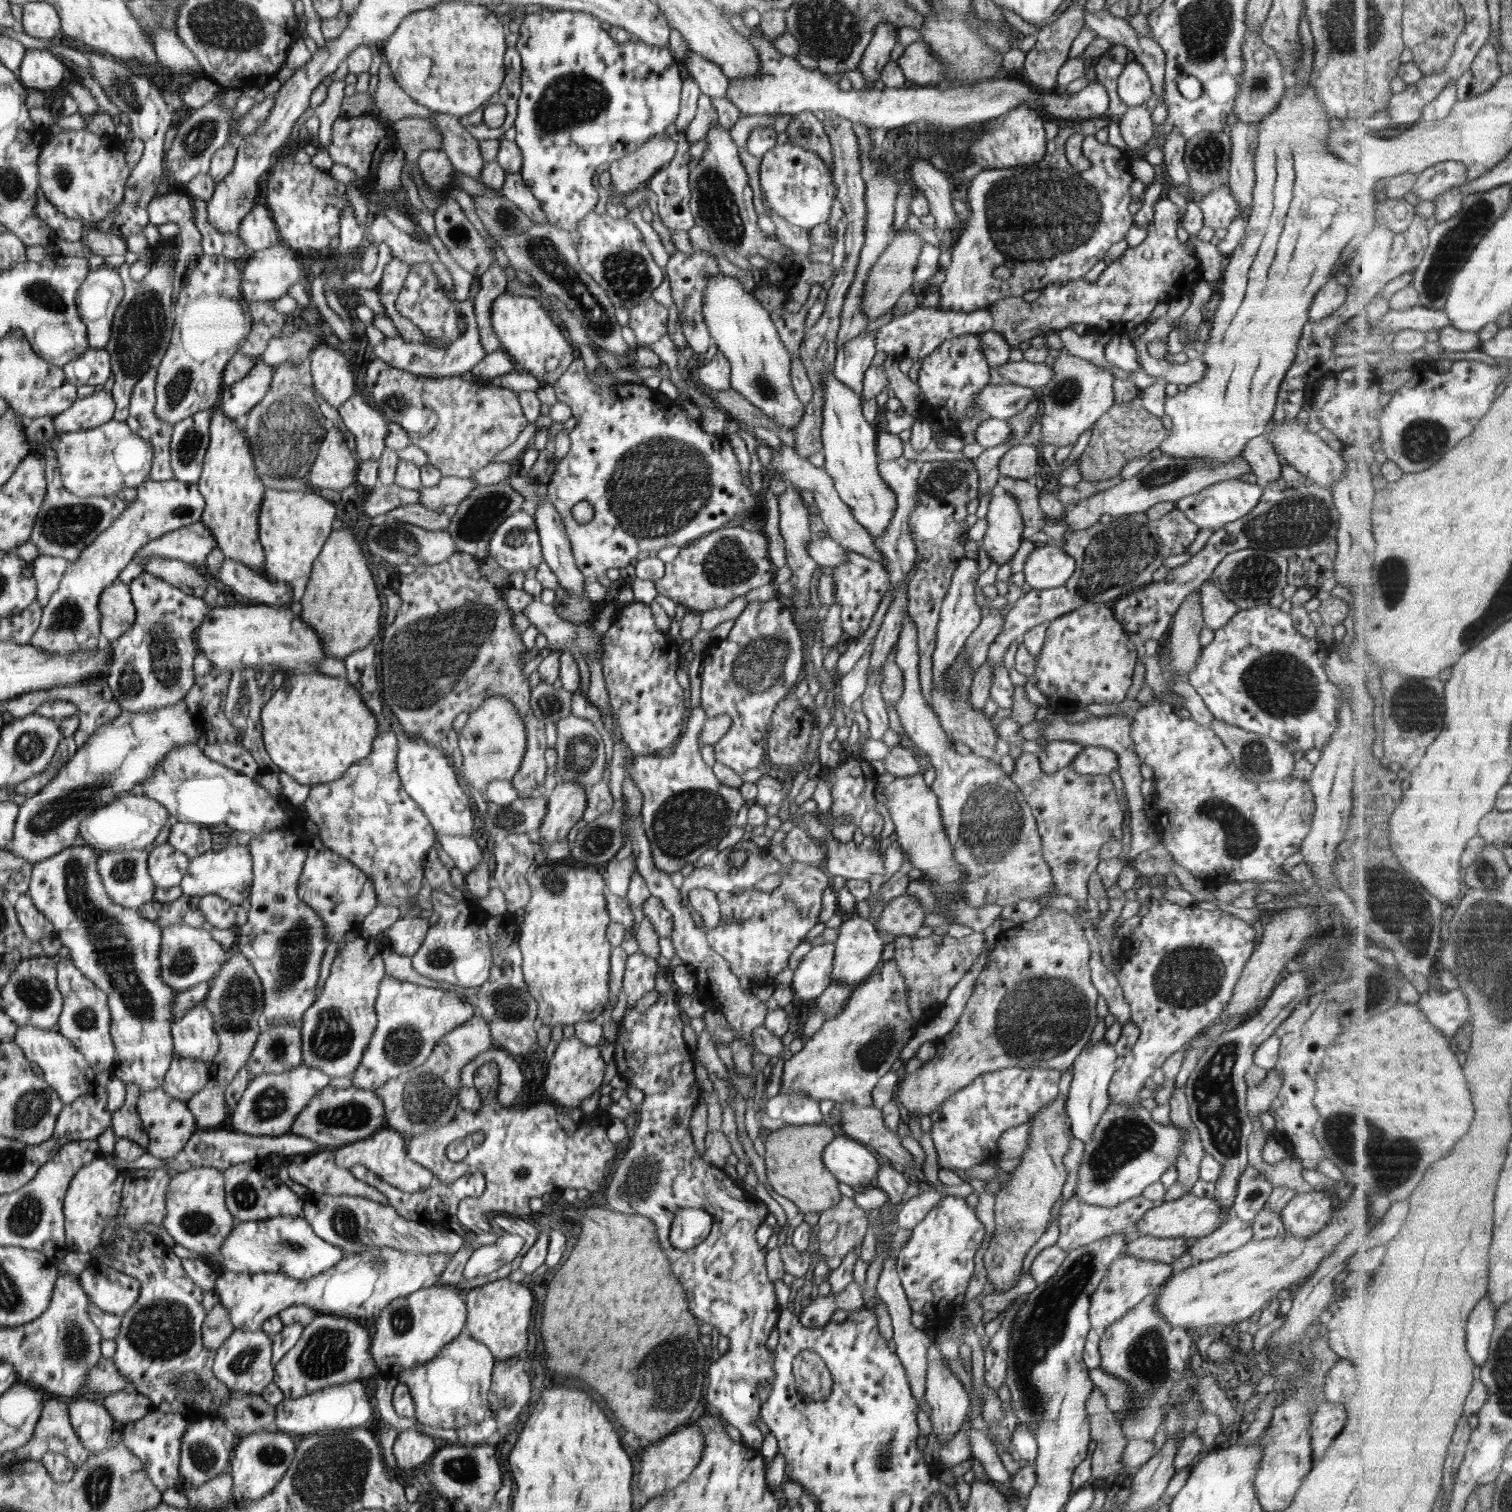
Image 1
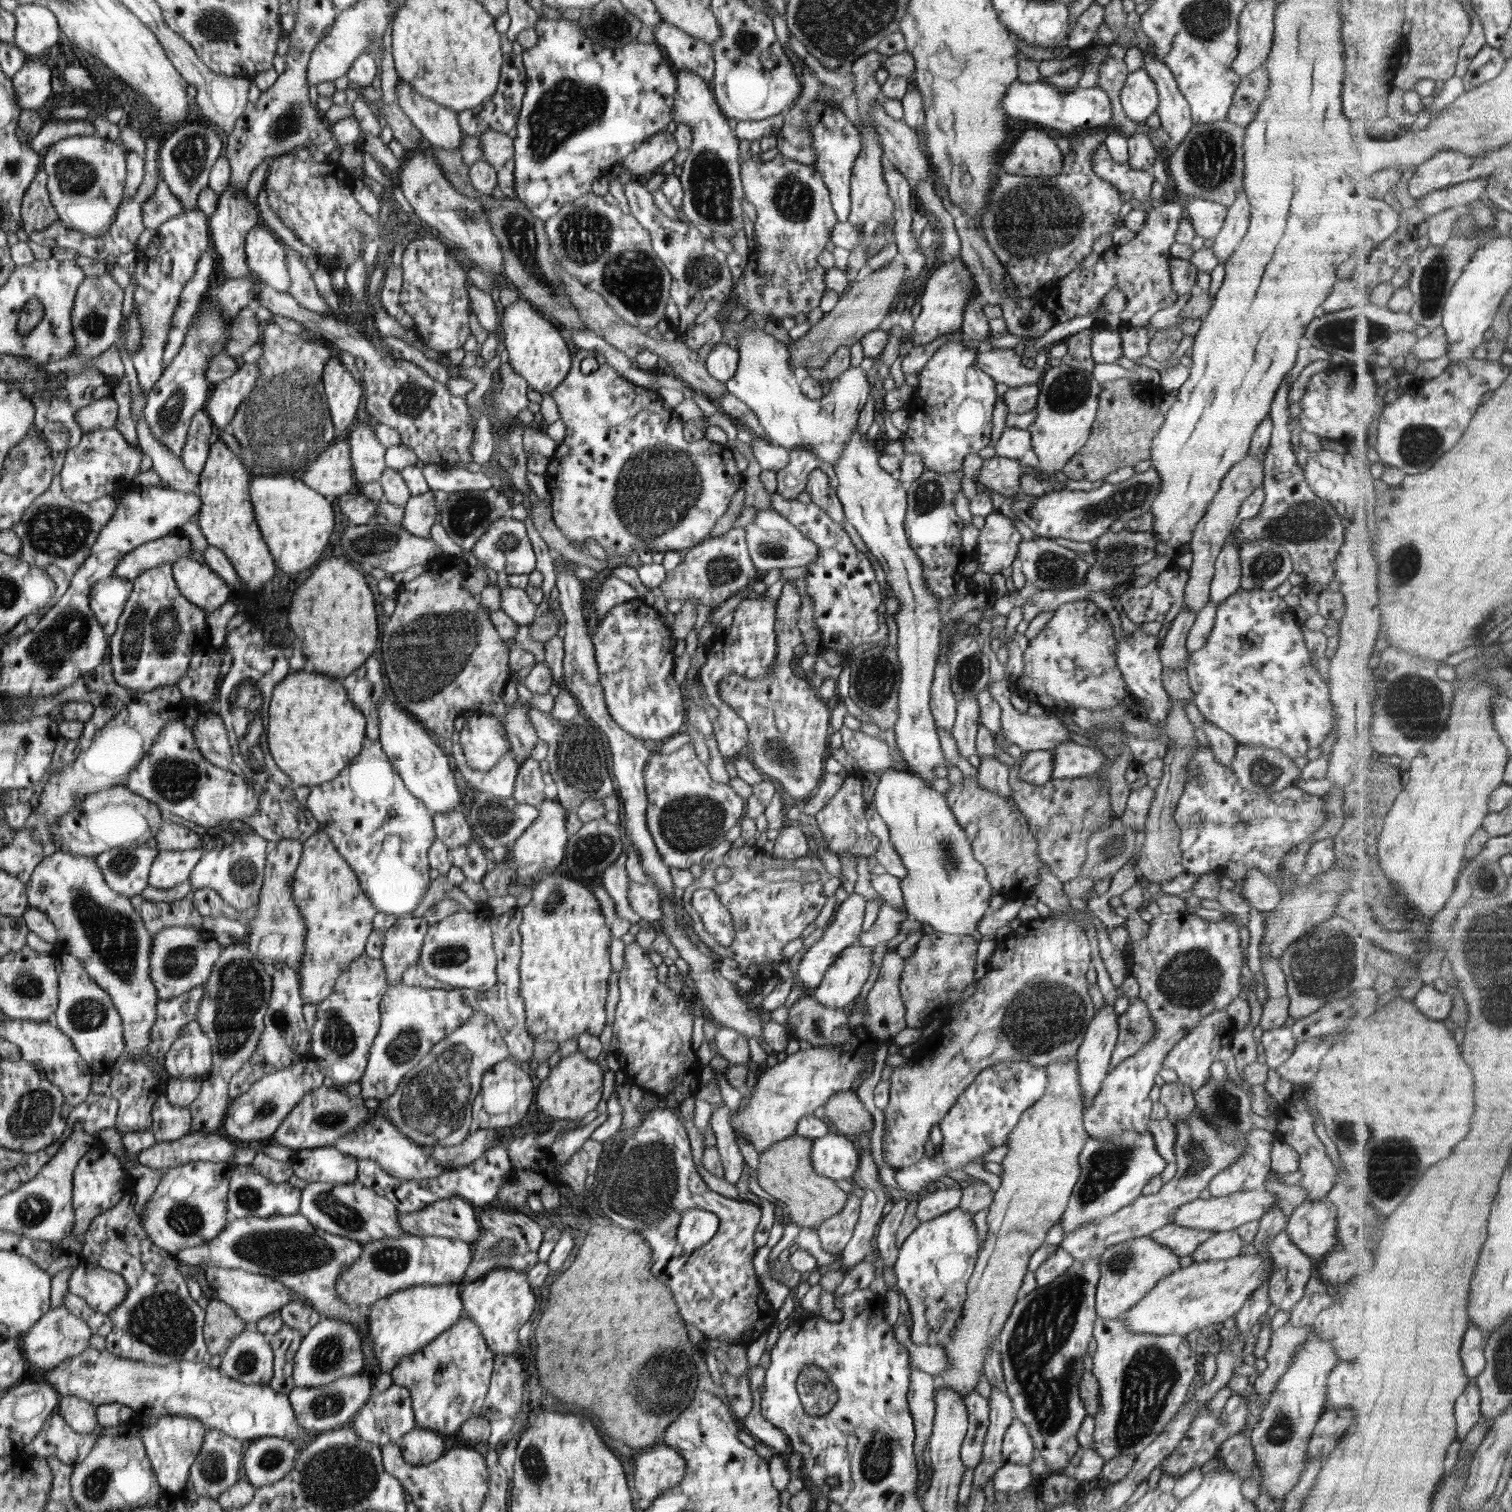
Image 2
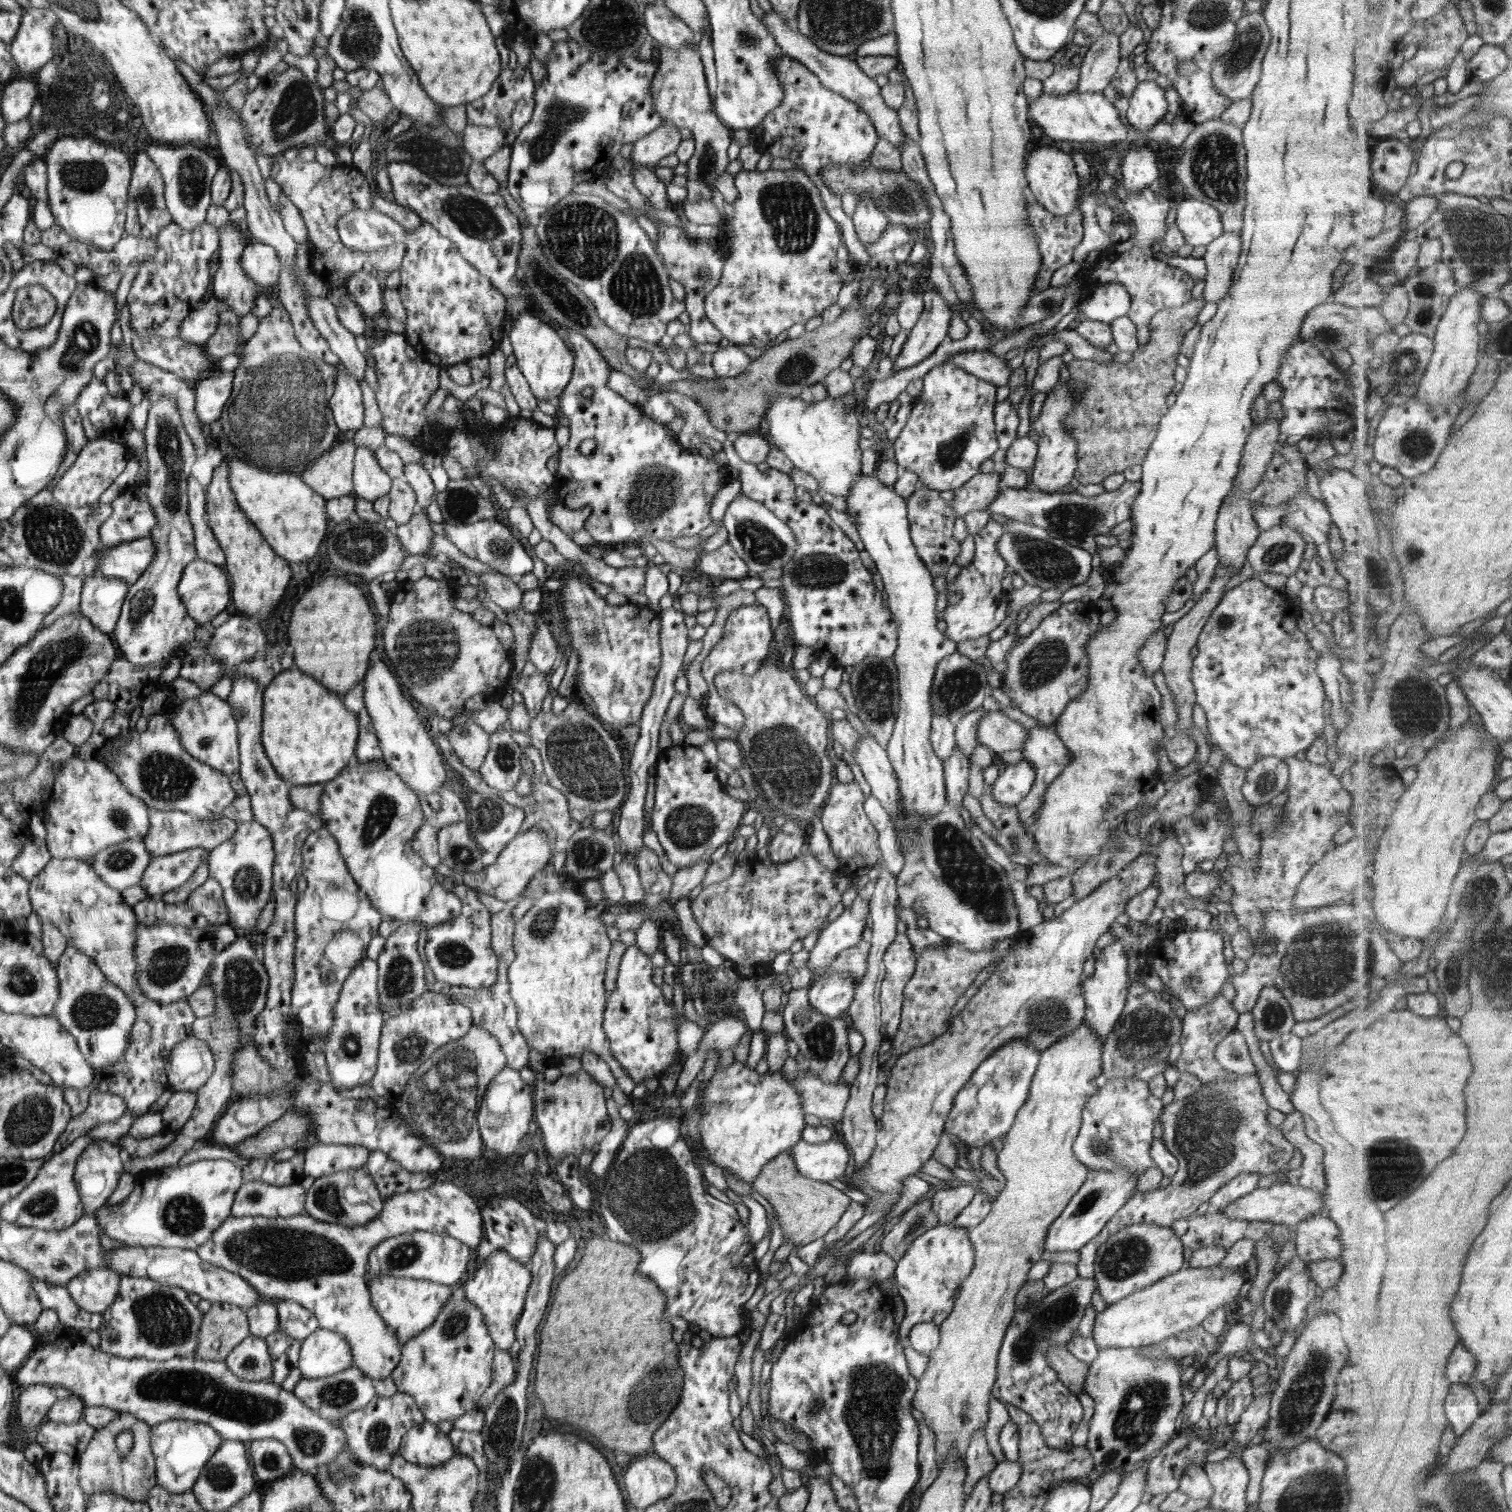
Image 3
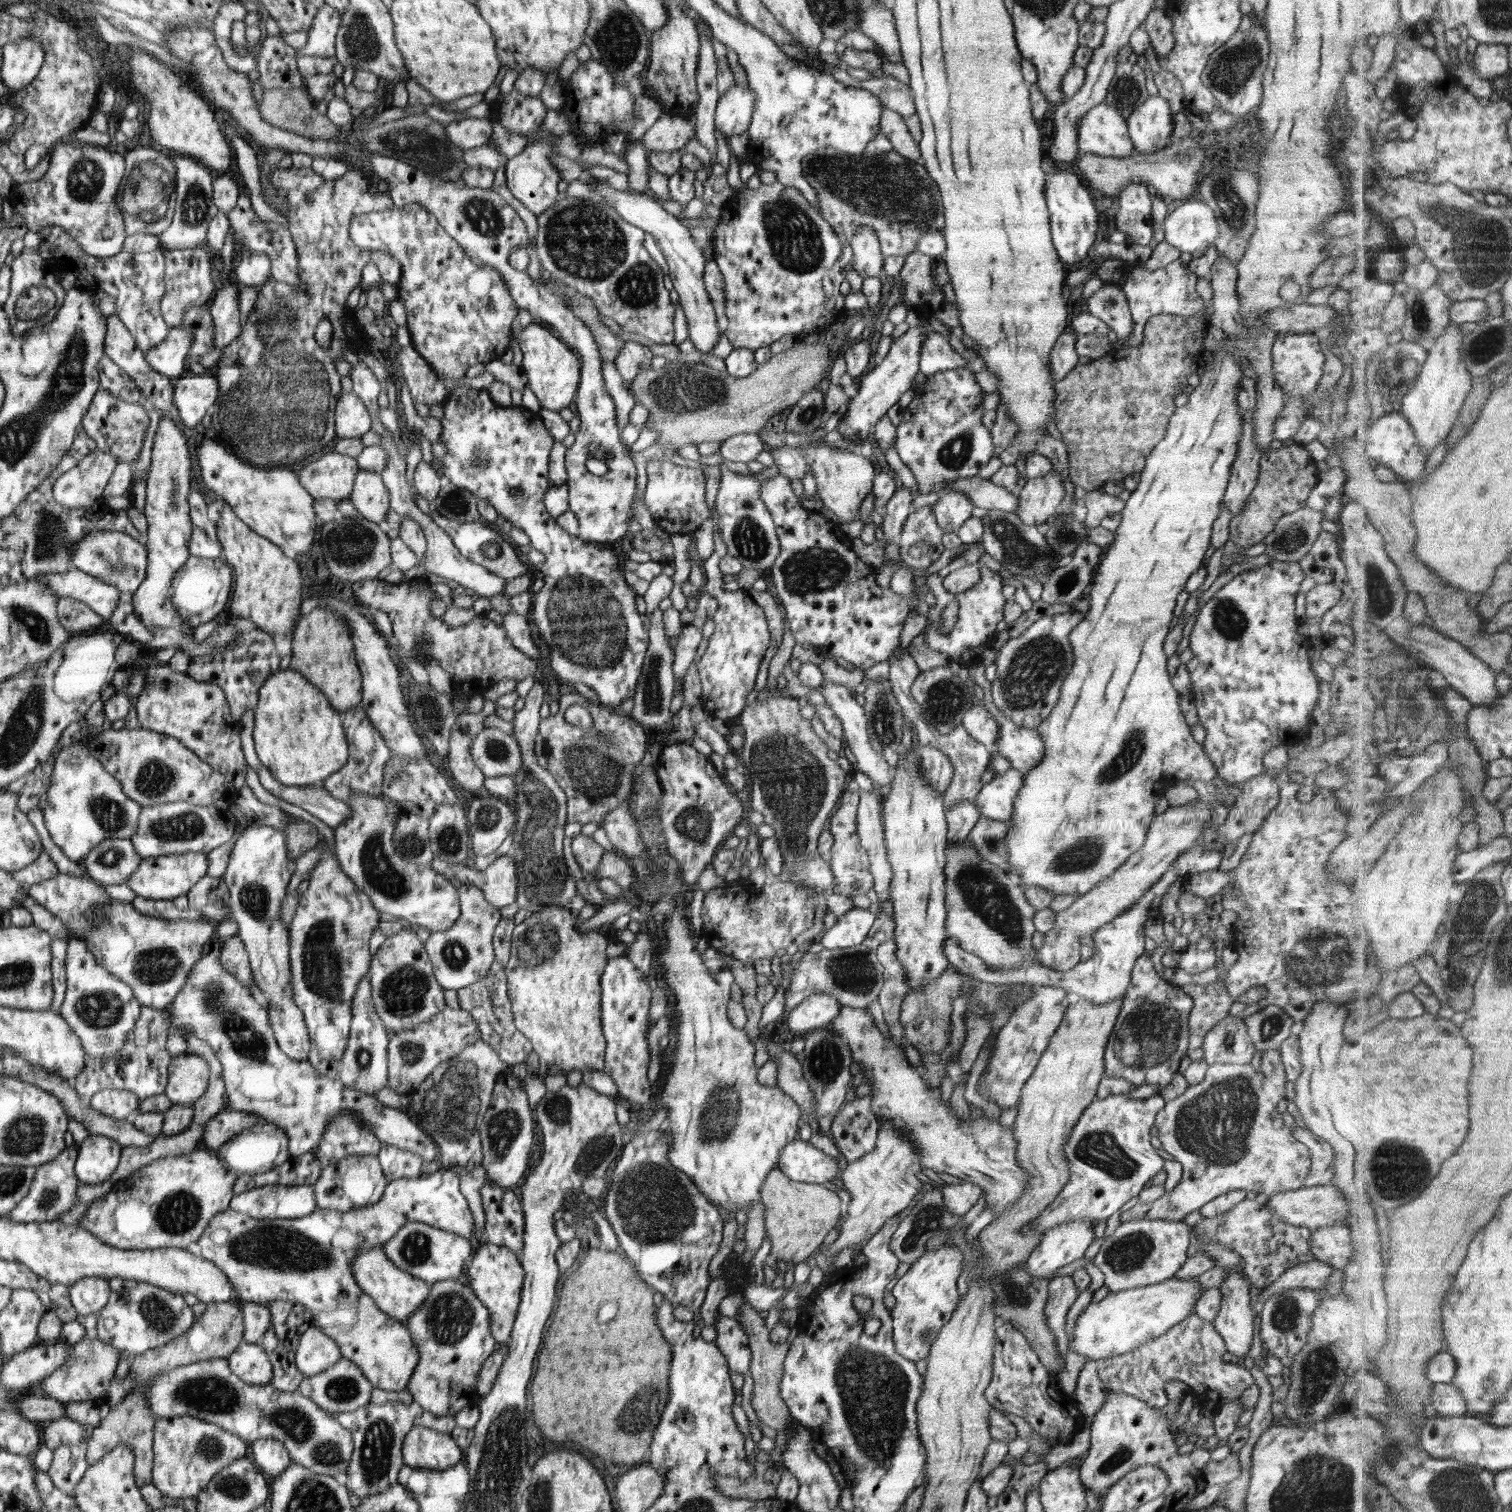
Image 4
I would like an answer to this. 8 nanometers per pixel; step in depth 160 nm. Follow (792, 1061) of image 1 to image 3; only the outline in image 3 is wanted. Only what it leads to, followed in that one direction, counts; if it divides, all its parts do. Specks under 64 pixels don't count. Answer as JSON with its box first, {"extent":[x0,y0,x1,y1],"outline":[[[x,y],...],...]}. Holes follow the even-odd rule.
{"extent":[697,934,917,1184],"outline":[[[904,934],[897,935],[883,956],[885,977],[879,996],[882,1032],[891,1037],[901,1021],[903,990],[916,970],[917,955]],[[735,1060],[730,1066],[721,1066],[718,1061],[716,1073],[704,1087],[703,1107],[704,1115],[697,1126],[703,1150],[722,1172],[725,1169],[747,1184],[754,1184],[755,1178],[770,1160],[790,1151],[799,1142],[806,1125],[803,1098],[782,1070],[759,1074]]]}

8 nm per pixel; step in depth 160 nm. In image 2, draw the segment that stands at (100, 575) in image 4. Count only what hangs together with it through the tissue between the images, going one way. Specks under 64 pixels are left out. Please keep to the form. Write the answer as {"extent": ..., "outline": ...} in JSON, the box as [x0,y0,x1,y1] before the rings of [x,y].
{"extent":[114,530,192,581],"outline":[[[181,530],[170,532],[161,539],[141,544],[122,558],[115,568],[114,576],[133,581],[152,568],[188,557],[190,554],[192,554],[190,537]]]}

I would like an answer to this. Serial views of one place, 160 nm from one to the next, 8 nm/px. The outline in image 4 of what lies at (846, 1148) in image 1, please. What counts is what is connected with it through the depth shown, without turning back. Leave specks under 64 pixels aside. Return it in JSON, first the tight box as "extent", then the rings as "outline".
{"extent":[778,1138,842,1185],"outline":[[[797,1138],[780,1151],[778,1168],[782,1174],[794,1182],[823,1185],[836,1178],[842,1170],[841,1158],[830,1158],[814,1147],[809,1141]]]}

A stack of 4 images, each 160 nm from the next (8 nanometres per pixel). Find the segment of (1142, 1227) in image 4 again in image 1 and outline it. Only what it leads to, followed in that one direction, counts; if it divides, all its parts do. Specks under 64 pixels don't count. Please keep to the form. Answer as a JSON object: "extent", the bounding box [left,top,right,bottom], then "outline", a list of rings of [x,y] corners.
{"extent":[1088,1252,1173,1334],"outline":[[[1122,1252],[1120,1256],[1112,1261],[1108,1273],[1104,1275],[1090,1297],[1088,1316],[1092,1330],[1102,1334],[1105,1328],[1122,1318],[1131,1308],[1134,1308],[1143,1298],[1146,1298],[1172,1275],[1173,1269],[1168,1264],[1136,1259],[1136,1257],[1130,1257],[1130,1255]]]}

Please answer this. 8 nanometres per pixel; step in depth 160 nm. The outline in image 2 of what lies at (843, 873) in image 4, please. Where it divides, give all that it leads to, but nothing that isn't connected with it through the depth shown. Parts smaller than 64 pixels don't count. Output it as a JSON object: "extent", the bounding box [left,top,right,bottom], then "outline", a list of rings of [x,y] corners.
{"extent":[815,773,880,858],"outline":[[[860,773],[850,774],[842,783],[838,793],[815,815],[824,840],[828,843],[829,850],[832,853],[850,852],[857,858],[859,856],[868,858],[878,850],[880,842],[878,837],[875,837],[868,829],[868,821],[864,815],[868,803],[864,800],[864,794],[862,794],[863,786]]]}

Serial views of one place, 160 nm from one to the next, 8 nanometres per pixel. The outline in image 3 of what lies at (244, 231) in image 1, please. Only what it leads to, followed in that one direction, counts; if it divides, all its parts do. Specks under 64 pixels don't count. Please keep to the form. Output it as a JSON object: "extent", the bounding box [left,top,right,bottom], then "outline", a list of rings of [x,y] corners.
{"extent":[241,240,282,289],"outline":[[[251,240],[242,252],[241,265],[259,285],[269,289],[277,286],[282,262],[272,246]]]}

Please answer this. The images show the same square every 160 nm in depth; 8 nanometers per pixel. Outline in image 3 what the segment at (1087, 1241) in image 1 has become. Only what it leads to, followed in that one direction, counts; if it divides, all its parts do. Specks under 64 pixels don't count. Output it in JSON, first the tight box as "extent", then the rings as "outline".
{"extent":[1077,1071,1296,1278],"outline":[[[1226,1071],[1224,1079],[1215,1080],[1210,1086],[1201,1086],[1194,1094],[1187,1096],[1186,1098],[1176,1099],[1172,1101],[1170,1104],[1166,1105],[1163,1108],[1162,1115],[1160,1118],[1160,1123],[1162,1124],[1163,1136],[1161,1138],[1162,1142],[1164,1142],[1164,1146],[1166,1149],[1178,1160],[1178,1172],[1172,1177],[1172,1182],[1168,1184],[1167,1188],[1162,1190],[1152,1190],[1152,1191],[1139,1191],[1137,1192],[1124,1204],[1124,1207],[1120,1209],[1116,1217],[1108,1223],[1099,1233],[1098,1236],[1094,1236],[1090,1242],[1087,1242],[1082,1248],[1080,1248],[1080,1260],[1078,1260],[1077,1264],[1077,1272],[1079,1273],[1079,1277],[1082,1278],[1093,1278],[1094,1277],[1094,1268],[1093,1263],[1095,1262],[1095,1257],[1097,1254],[1097,1250],[1099,1246],[1102,1246],[1114,1233],[1120,1232],[1125,1228],[1128,1228],[1131,1224],[1157,1224],[1158,1226],[1170,1226],[1174,1221],[1178,1219],[1185,1219],[1186,1217],[1191,1217],[1196,1214],[1199,1206],[1212,1198],[1222,1186],[1227,1184],[1229,1180],[1232,1180],[1235,1176],[1246,1173],[1258,1173],[1261,1176],[1278,1176],[1283,1178],[1282,1183],[1287,1182],[1287,1175],[1290,1174],[1290,1170],[1288,1170],[1288,1162],[1292,1160],[1292,1156],[1294,1156],[1294,1152],[1296,1152],[1296,1148],[1294,1144],[1290,1143],[1284,1134],[1282,1133],[1281,1126],[1272,1126],[1268,1123],[1267,1112],[1270,1107],[1264,1099],[1264,1095],[1262,1094],[1262,1086],[1258,1081],[1258,1075],[1250,1074],[1250,1075],[1238,1075],[1233,1071]]]}

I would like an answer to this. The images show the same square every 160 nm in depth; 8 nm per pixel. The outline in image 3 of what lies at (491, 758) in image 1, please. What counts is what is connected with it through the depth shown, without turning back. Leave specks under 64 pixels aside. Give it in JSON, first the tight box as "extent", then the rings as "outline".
{"extent":[448,721,490,772],"outline":[[[470,721],[453,728],[448,738],[462,764],[478,772],[490,751],[490,735]]]}

